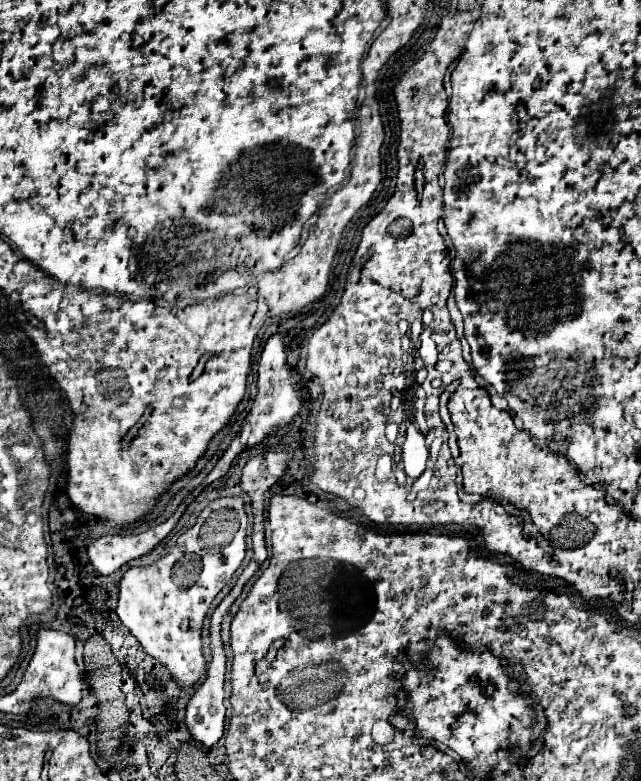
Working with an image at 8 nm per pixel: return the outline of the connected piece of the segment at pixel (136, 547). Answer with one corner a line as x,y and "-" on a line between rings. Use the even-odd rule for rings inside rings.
172,513
172,519
166,519
164,523
142,533
98,537
86,547
88,559
100,575
112,575
124,563
152,551
172,531
172,527
178,523
178,517
178,513

